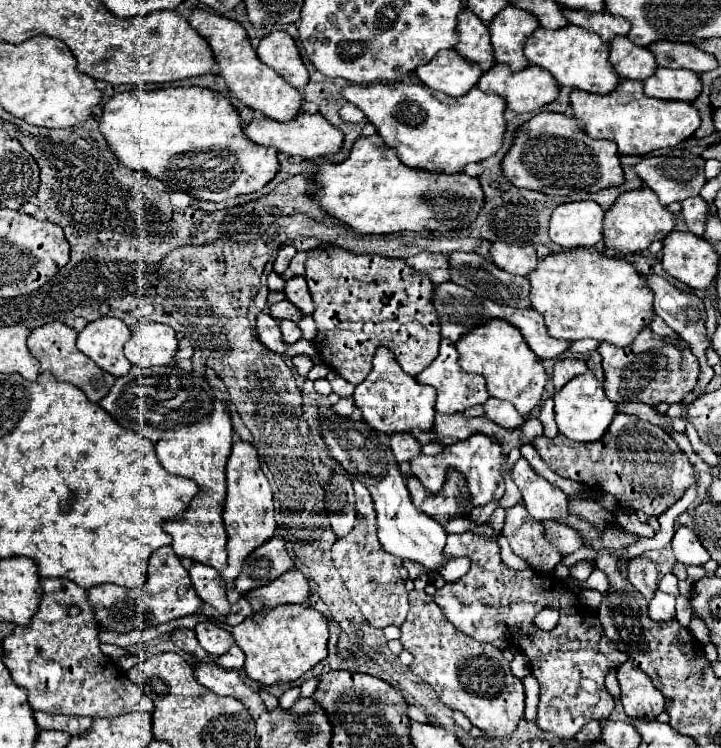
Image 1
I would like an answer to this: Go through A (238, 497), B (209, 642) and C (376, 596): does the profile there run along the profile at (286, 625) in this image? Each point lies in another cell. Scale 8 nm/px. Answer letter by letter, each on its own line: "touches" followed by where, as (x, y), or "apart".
A: apart
B: touches (230, 635)
C: apart

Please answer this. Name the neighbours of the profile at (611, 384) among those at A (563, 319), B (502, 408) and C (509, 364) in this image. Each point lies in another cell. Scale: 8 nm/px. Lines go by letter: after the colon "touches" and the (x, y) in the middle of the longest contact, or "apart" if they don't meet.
A: touches (625, 345)
B: apart
C: apart

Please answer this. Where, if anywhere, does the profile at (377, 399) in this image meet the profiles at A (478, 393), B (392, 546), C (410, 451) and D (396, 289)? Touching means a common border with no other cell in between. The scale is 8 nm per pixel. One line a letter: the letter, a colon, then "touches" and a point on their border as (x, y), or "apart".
A: touches (432, 387)
B: touches (373, 429)
C: touches (397, 432)
D: touches (394, 357)

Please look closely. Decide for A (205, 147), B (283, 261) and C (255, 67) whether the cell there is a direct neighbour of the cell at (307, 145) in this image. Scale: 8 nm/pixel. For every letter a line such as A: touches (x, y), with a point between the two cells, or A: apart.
A: touches (259, 143)
B: apart
C: touches (277, 119)

